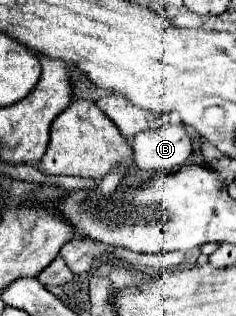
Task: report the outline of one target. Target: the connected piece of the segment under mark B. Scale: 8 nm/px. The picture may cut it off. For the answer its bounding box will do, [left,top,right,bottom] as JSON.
[134,123,192,171]

